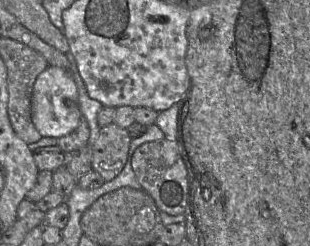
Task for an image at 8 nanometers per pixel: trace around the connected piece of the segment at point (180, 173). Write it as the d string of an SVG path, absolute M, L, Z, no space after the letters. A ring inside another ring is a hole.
M165 138L143 143L136 148L130 162L139 184L154 199L161 212L174 216L184 214L189 182L187 168L176 141Z

